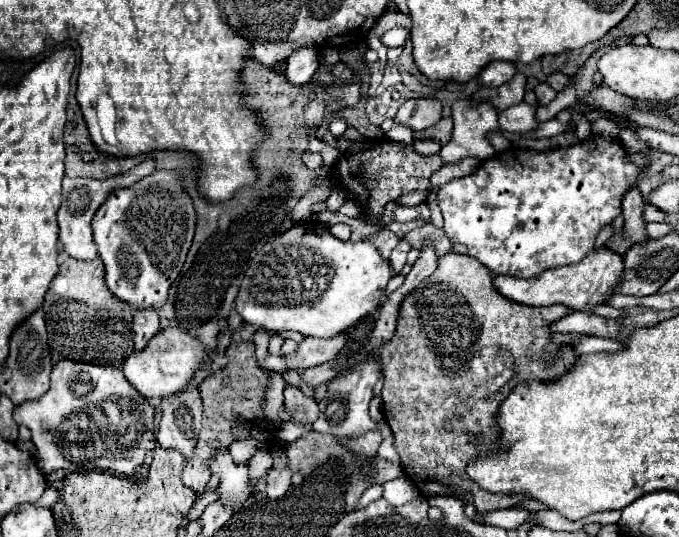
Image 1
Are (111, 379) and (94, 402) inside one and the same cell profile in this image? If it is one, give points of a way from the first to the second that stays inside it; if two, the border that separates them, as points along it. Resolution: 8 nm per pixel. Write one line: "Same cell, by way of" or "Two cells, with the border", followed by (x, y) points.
Same cell, by way of (102, 387)

